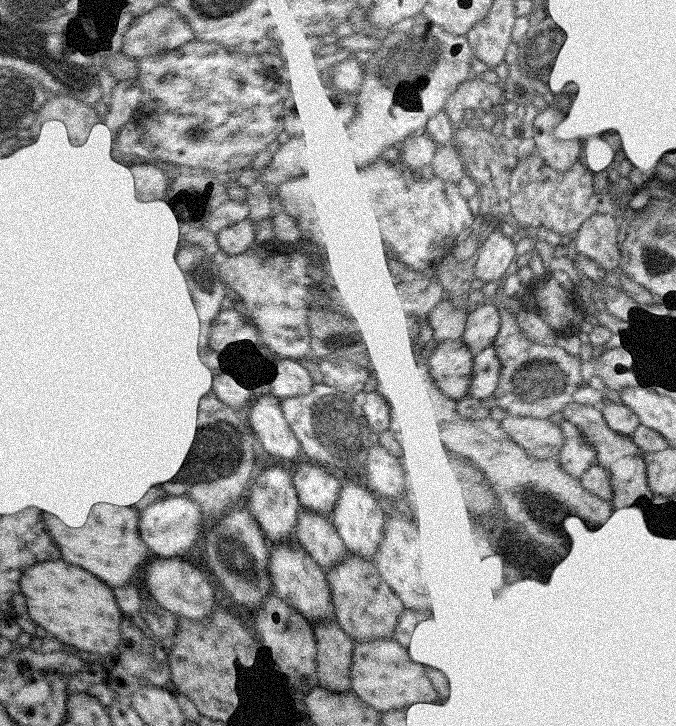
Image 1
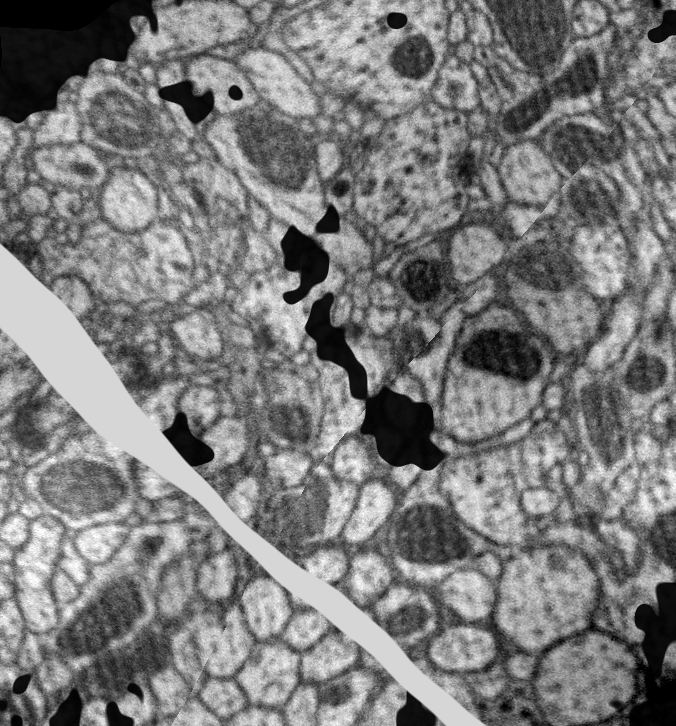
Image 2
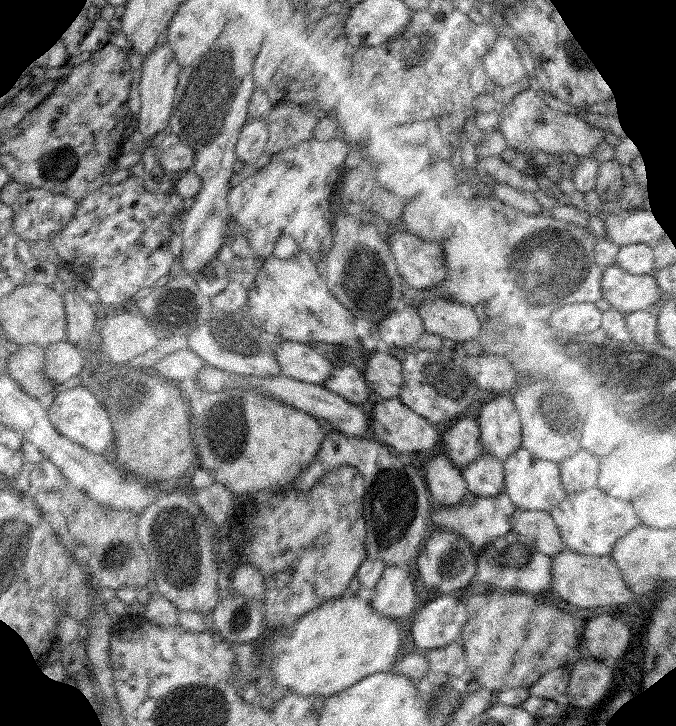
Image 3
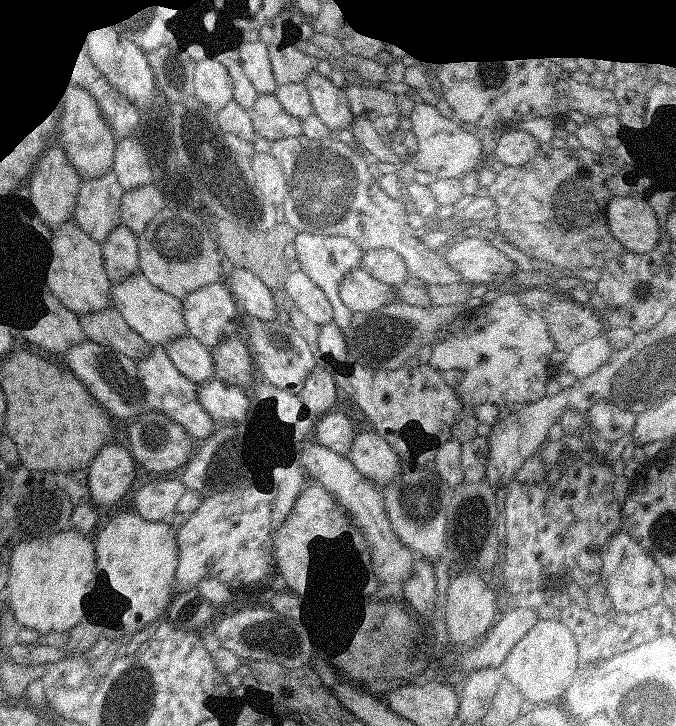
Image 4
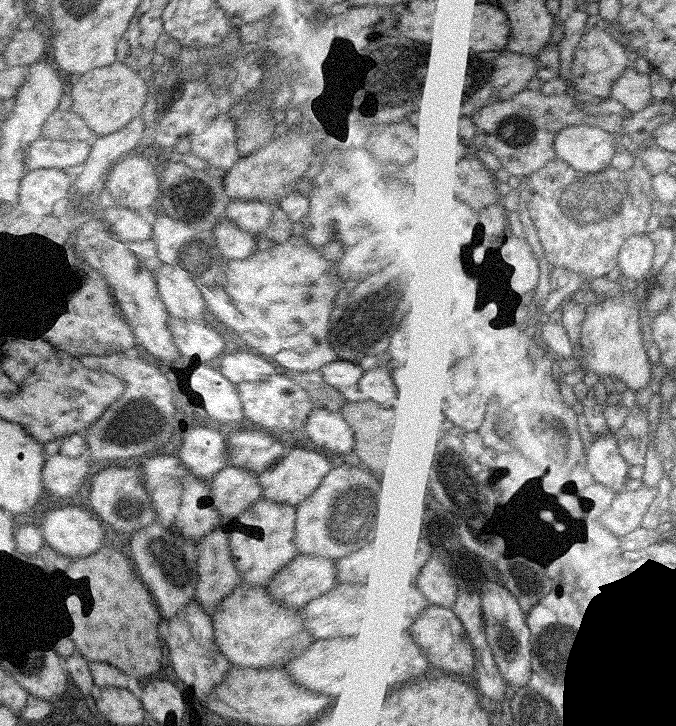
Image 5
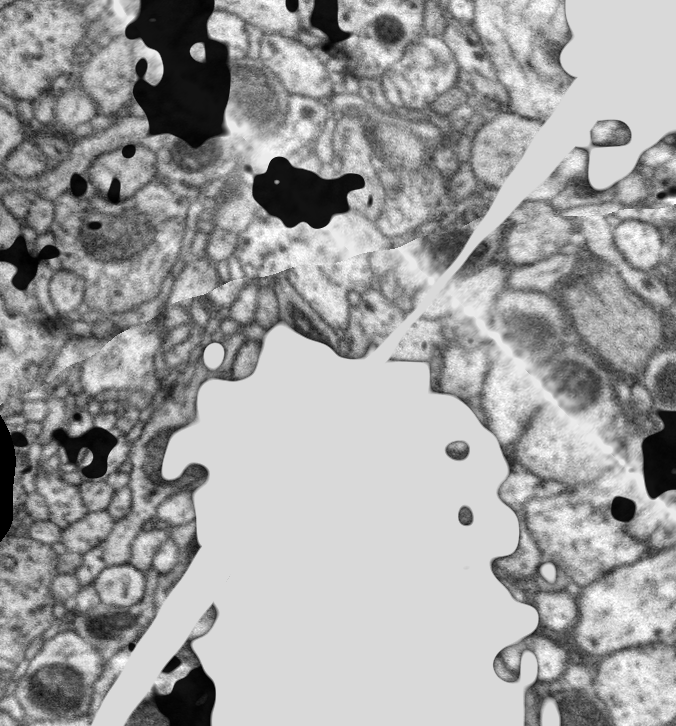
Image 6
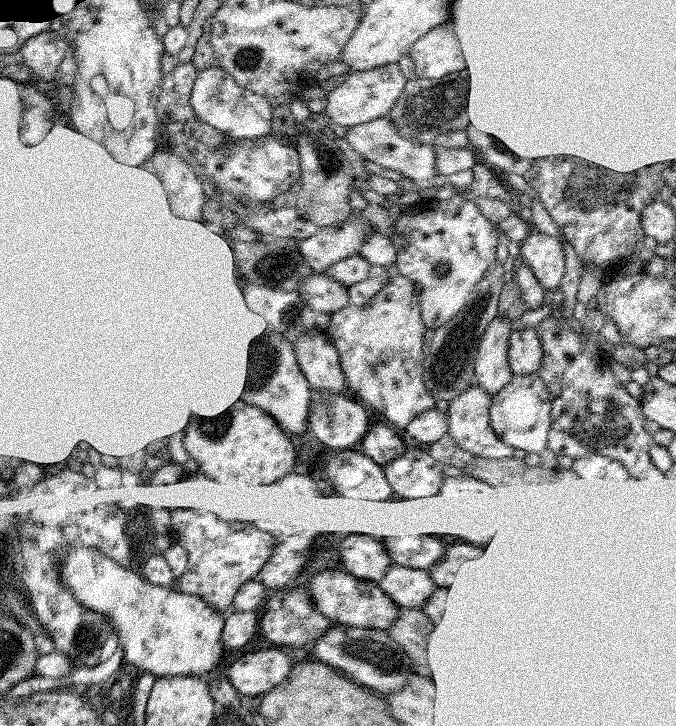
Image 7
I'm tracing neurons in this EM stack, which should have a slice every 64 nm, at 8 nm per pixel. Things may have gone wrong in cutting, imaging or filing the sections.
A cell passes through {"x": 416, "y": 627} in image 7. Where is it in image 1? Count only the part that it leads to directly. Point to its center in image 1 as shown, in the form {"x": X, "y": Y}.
{"x": 334, "y": 648}

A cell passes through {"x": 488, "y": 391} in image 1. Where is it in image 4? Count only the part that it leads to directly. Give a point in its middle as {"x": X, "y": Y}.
{"x": 325, "y": 261}

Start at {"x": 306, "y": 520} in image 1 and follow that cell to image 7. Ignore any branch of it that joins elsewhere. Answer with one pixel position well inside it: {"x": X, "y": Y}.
{"x": 407, "y": 587}

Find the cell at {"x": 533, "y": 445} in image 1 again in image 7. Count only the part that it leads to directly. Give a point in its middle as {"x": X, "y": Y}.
{"x": 596, "y": 472}

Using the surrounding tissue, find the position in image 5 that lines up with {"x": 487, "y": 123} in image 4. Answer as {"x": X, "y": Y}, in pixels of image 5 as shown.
{"x": 653, "y": 300}

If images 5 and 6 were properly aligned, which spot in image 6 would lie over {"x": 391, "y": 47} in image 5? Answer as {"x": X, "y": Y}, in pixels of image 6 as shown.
{"x": 253, "y": 69}

